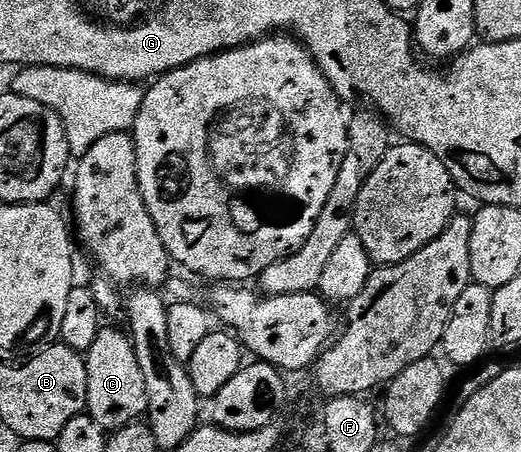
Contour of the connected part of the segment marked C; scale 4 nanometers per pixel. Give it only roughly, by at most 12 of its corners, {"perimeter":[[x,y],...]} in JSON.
{"perimeter":[[101,328],[83,356],[87,416],[107,431],[146,416],[128,332]]}

